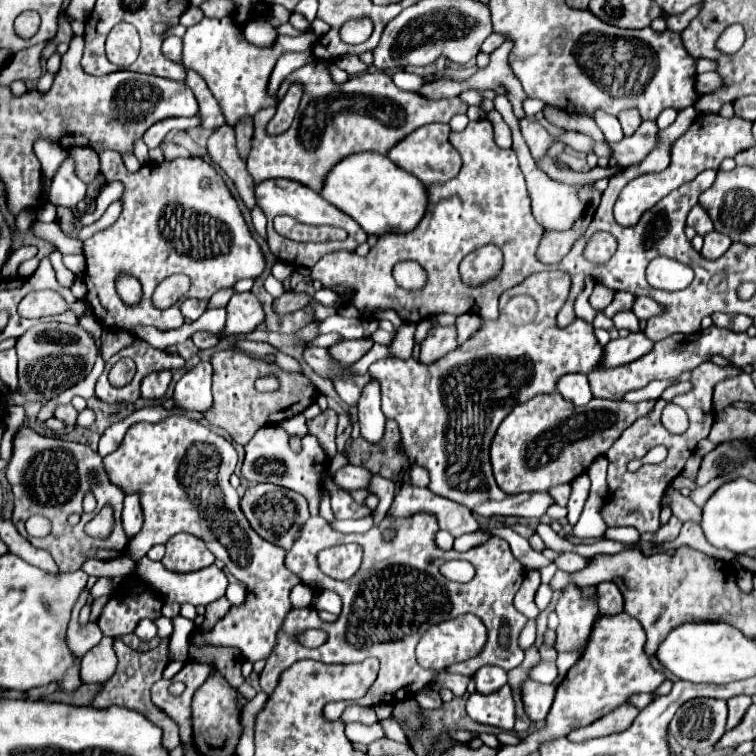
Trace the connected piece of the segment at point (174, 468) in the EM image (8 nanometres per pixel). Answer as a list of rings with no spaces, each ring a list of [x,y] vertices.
[[[172,415],[158,423],[136,423],[128,433],[124,435],[120,447],[104,457],[104,471],[108,473],[110,483],[118,485],[124,493],[138,493],[140,495],[140,507],[144,513],[144,527],[142,531],[126,545],[126,555],[138,563],[154,545],[164,545],[172,535],[186,531],[196,537],[200,537],[208,549],[228,567],[228,571],[246,585],[248,595],[246,601],[240,607],[232,607],[228,615],[218,621],[212,629],[212,633],[200,633],[196,631],[194,641],[196,645],[202,645],[202,641],[210,641],[210,645],[228,645],[238,647],[248,661],[268,659],[272,653],[272,645],[276,645],[276,633],[292,609],[290,605],[290,591],[294,585],[300,583],[300,577],[296,577],[284,563],[286,551],[278,545],[272,545],[270,541],[264,541],[250,525],[244,513],[240,513],[240,497],[234,487],[230,487],[230,475],[236,467],[236,451],[234,447],[218,433],[210,431],[202,423],[188,419],[184,415]]]

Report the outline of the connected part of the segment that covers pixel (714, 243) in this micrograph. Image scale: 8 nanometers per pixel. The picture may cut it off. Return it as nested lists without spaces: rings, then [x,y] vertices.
[[[712,231],[712,233],[704,235],[702,255],[704,255],[706,259],[718,259],[722,253],[726,253],[726,251],[728,251],[728,247],[730,247],[730,245],[732,245],[732,241],[730,241],[730,237],[728,237],[728,235]]]

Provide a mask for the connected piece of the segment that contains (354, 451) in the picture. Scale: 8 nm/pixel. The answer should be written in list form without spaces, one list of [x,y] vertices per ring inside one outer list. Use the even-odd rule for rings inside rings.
[[[386,421],[384,437],[378,443],[368,443],[366,439],[348,439],[346,441],[346,457],[350,463],[368,467],[372,473],[380,473],[392,481],[400,481],[410,467],[406,457],[400,457],[396,445],[400,441],[396,421]]]

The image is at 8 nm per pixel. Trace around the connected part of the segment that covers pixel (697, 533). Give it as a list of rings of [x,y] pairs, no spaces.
[[[692,521],[683,524],[682,532],[677,539],[671,542],[658,543],[656,547],[658,547],[659,550],[668,551],[675,550],[682,545],[687,545],[695,550],[700,550],[708,556],[726,561],[726,563],[730,563],[736,556],[736,554],[730,550],[719,549],[710,545],[704,537],[700,525]]]

